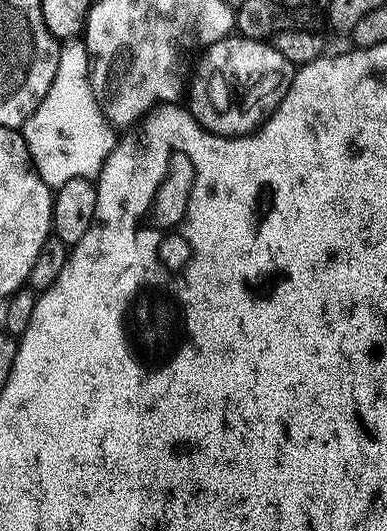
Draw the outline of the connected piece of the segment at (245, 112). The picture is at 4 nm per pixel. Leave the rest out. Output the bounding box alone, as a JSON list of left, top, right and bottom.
[187,34,295,136]

